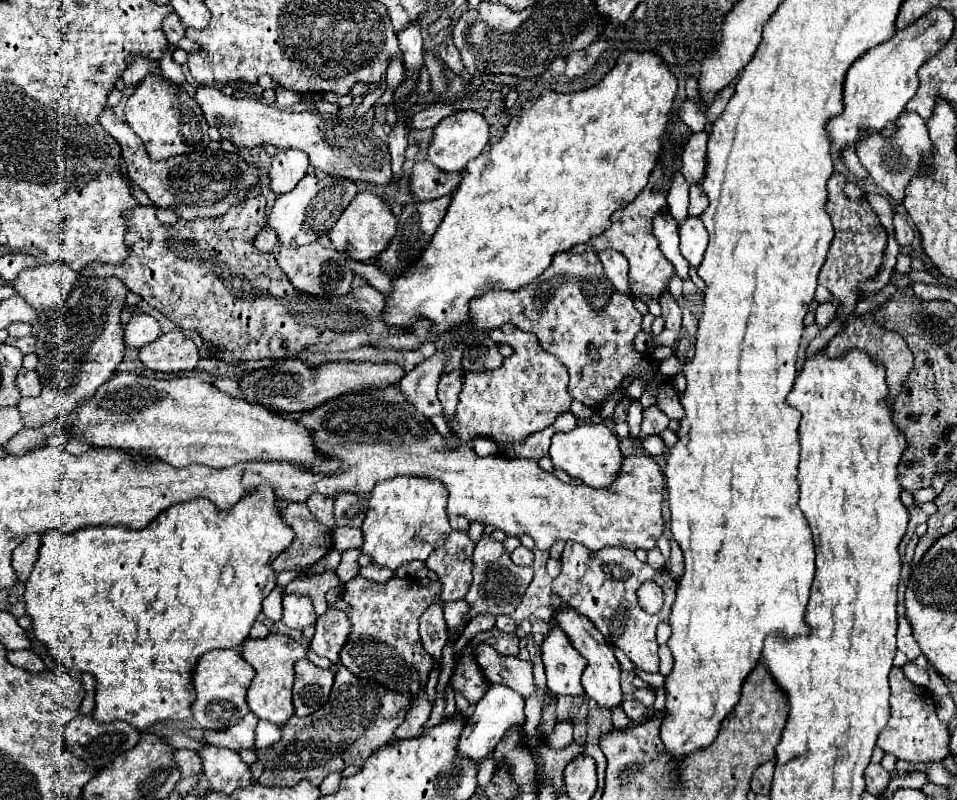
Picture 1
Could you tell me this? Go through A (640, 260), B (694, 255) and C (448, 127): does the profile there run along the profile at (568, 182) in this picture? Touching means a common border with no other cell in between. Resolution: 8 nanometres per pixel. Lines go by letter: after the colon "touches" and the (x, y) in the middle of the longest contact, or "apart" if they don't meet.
A: touches (630, 201)
B: apart
C: touches (476, 157)

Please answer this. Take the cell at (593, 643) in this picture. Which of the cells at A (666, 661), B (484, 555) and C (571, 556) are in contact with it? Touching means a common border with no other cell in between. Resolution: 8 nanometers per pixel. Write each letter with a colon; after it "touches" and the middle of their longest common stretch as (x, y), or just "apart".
A: apart
B: apart
C: touches (591, 623)

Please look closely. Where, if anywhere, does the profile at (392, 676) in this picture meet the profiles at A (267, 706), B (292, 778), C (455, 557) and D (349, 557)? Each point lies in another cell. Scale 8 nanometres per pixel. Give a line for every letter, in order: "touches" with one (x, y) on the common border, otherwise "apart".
A: apart
B: touches (374, 680)
C: touches (439, 590)
D: touches (351, 579)

